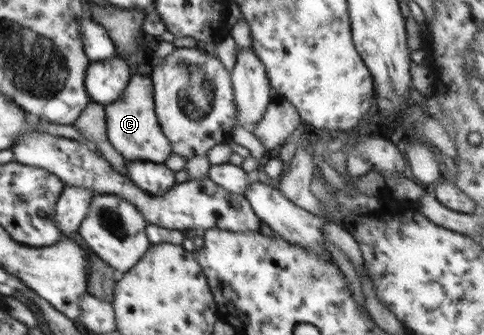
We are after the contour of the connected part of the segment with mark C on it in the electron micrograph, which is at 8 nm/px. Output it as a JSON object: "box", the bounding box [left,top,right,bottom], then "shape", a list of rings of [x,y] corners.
{"box":[104,74,173,164],"shape":[[[133,74],[122,96],[104,106],[106,111],[107,139],[127,163],[143,161],[165,164],[173,153],[169,139],[165,137],[155,111],[154,87],[151,77]]]}

